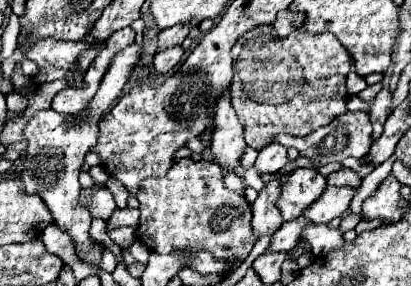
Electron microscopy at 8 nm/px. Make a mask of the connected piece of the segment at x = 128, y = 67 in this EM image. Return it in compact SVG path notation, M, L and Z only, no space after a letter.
M128 46L122 52L118 52L110 64L108 74L104 76L94 100L88 104L88 108L84 112L80 112L78 116L82 116L82 124L80 126L66 126L66 122L72 116L64 116L58 114L54 110L42 110L38 112L28 126L24 128L24 136L28 140L28 150L26 150L26 164L30 166L26 170L20 172L20 182L24 184L24 192L28 194L36 194L44 200L44 204L48 206L48 210L52 212L52 218L56 222L56 226L60 230L64 230L66 234L72 236L74 246L76 246L76 256L78 260L82 260L84 264L90 264L94 268L100 268L102 262L102 244L96 242L90 236L90 222L92 216L88 212L88 208L84 208L80 204L80 184L78 184L78 174L80 168L84 164L84 154L96 144L98 140L98 128L96 122L100 120L100 116L104 112L108 112L108 108L112 108L112 104L116 104L116 100L122 96L122 88L126 84L126 80L130 78L130 72L134 68L134 64L138 62L138 56L142 54L142 48L138 46Z

